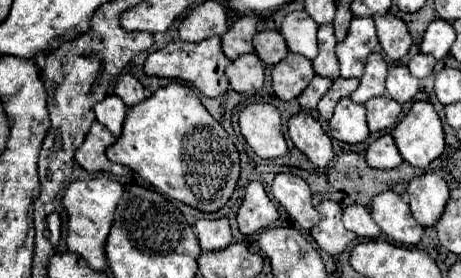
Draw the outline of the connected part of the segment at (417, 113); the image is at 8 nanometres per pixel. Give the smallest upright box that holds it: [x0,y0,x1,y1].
[391,102,445,168]

